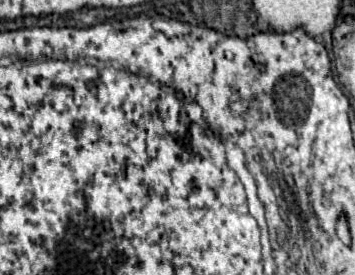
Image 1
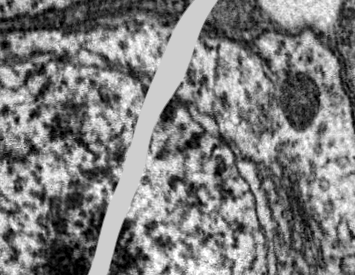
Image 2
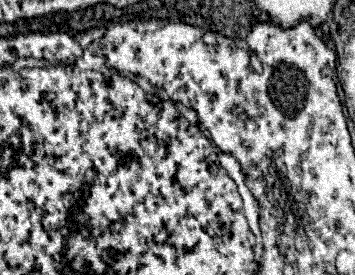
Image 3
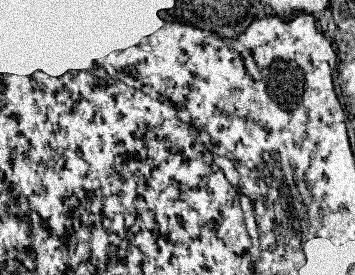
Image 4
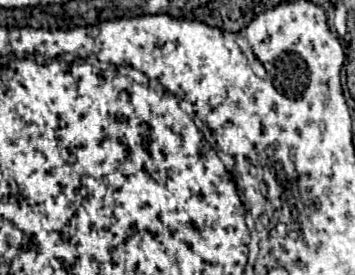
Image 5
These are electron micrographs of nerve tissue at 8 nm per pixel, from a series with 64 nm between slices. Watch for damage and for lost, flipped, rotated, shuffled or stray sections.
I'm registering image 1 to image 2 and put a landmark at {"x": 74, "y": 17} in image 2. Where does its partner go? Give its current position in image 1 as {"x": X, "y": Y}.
{"x": 81, "y": 21}

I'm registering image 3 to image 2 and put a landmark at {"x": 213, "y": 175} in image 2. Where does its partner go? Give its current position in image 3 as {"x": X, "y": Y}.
{"x": 198, "y": 166}

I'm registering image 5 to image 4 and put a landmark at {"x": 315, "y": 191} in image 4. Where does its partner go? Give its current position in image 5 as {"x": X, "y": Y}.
{"x": 319, "y": 187}

